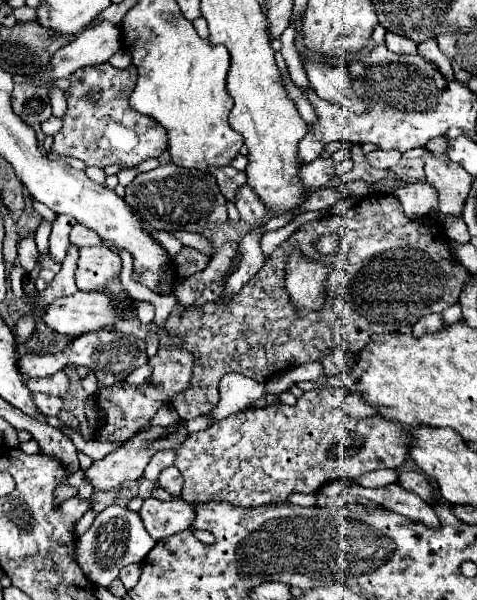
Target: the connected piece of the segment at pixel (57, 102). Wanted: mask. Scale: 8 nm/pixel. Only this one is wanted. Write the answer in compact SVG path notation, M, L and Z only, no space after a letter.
M52 88L52 90L50 90L50 104L52 104L54 116L62 118L64 112L66 112L66 98L64 98L64 92L58 90L58 88Z

